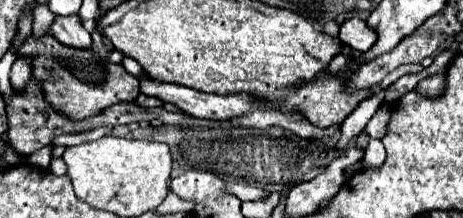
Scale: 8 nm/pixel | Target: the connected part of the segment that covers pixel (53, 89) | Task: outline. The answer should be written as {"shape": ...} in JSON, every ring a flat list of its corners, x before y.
{"shape":[[44,36,40,40,28,38,24,46,18,50,18,54,34,56,34,70,32,76,44,82,44,96,54,104,54,108,74,120,82,120,86,116,98,114,102,108,112,106,122,100,136,100,140,94,140,82,132,74,128,74,122,66,116,66,108,60,100,60,94,56,88,56,92,52,74,50,52,36]]}

